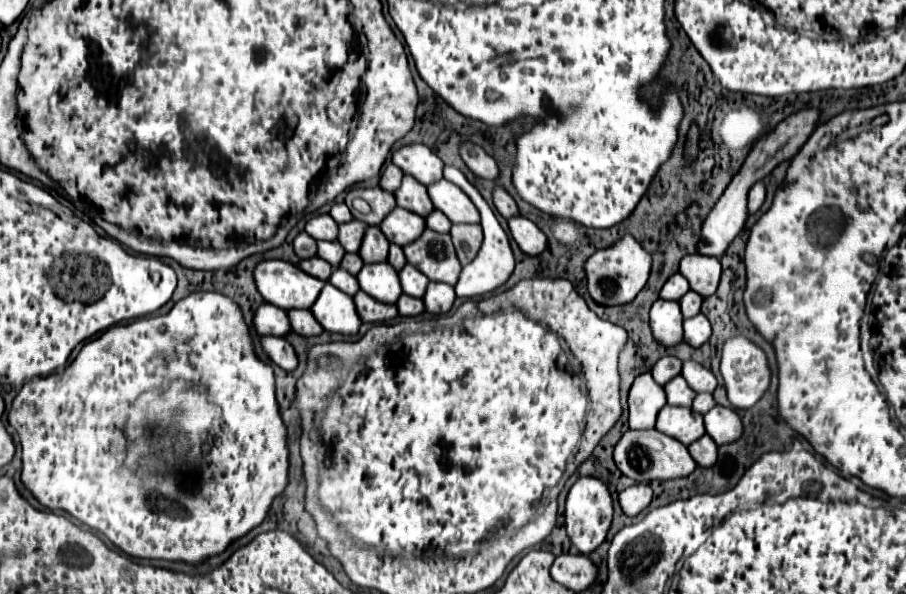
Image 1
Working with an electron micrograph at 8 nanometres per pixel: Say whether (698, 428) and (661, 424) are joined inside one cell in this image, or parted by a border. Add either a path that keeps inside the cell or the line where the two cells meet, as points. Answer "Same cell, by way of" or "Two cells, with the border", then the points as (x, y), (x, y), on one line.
Same cell, by way of (684, 425)

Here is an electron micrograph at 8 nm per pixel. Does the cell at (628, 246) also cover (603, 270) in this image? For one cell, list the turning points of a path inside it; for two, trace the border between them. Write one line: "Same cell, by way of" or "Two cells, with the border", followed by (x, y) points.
Same cell, by way of (621, 268)

